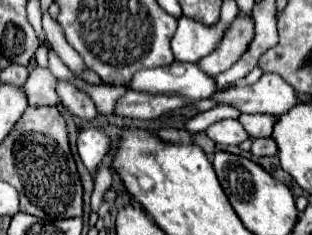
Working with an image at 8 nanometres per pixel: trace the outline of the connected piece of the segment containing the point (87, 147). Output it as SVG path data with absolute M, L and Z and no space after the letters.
M88 128L78 134L76 146L78 146L78 154L80 154L82 164L90 172L94 172L96 166L100 164L100 160L106 156L106 152L112 148L112 142L104 132L100 132L96 128Z

